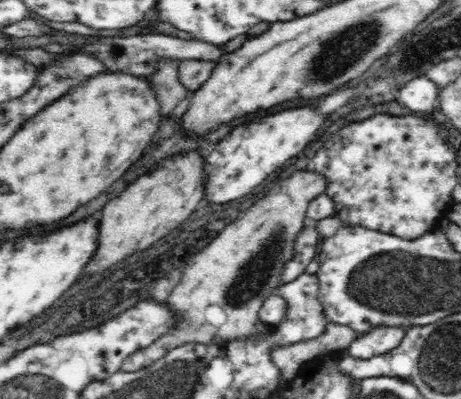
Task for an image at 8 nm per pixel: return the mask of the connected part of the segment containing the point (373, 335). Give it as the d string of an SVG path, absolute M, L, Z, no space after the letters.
M376 327L354 340L346 349L345 354L364 360L381 356L398 346L398 340L403 339L402 332L406 329L405 327Z

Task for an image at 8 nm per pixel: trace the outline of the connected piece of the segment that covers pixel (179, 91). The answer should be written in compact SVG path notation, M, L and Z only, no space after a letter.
M160 59L156 72L152 76L152 89L162 106L162 114L170 114L178 102L187 98L189 92L180 83L178 75L179 61Z

